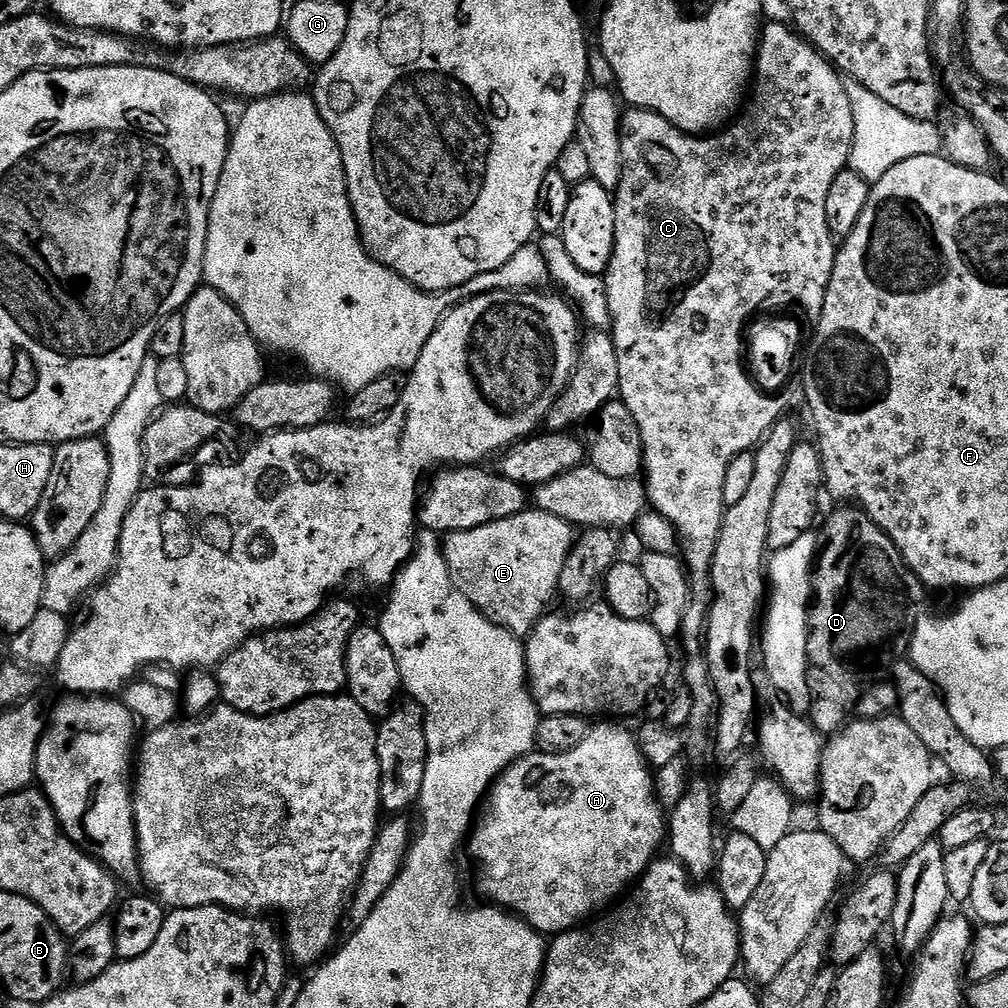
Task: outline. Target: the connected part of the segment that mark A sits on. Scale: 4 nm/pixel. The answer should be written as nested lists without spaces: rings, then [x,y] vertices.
[[[620,722],[597,724],[600,724],[597,728],[596,725],[589,727],[586,742],[582,742],[582,746],[578,746],[574,750],[569,752],[533,750],[528,755],[515,760],[488,789],[488,794],[482,801],[482,807],[475,817],[471,833],[466,840],[466,852],[469,852],[480,863],[480,888],[488,895],[485,897],[493,904],[505,910],[511,910],[541,934],[566,932],[569,928],[583,925],[589,918],[595,917],[601,910],[607,909],[625,889],[635,885],[636,881],[644,875],[649,864],[657,859],[659,852],[656,851],[659,850],[660,844],[662,848],[666,840],[666,812],[656,798],[654,772],[644,761],[637,733],[633,729],[631,732],[630,729],[623,728],[620,725],[623,723]]]

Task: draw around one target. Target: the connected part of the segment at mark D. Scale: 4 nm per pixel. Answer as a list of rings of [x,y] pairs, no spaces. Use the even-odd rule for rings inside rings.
[[[840,506],[837,508],[840,509],[829,514],[824,529],[819,529],[818,532],[818,559],[815,561],[812,573],[814,603],[811,605],[808,614],[808,689],[812,695],[810,719],[813,726],[821,734],[839,733],[844,725],[849,723],[853,713],[857,711],[860,696],[864,693],[865,686],[883,681],[893,671],[894,665],[911,649],[912,635],[916,629],[916,623],[921,618],[922,609],[920,607],[923,606],[924,595],[926,595],[924,583],[912,573],[910,566],[906,566],[898,546],[894,546],[892,539],[864,513],[863,508],[859,506]]]

